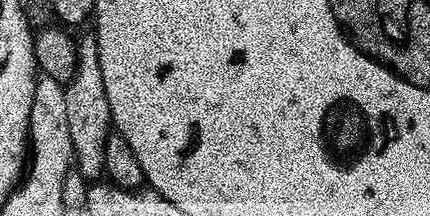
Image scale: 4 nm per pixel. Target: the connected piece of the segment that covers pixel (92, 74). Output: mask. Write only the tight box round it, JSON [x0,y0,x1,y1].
[64,33,112,181]

